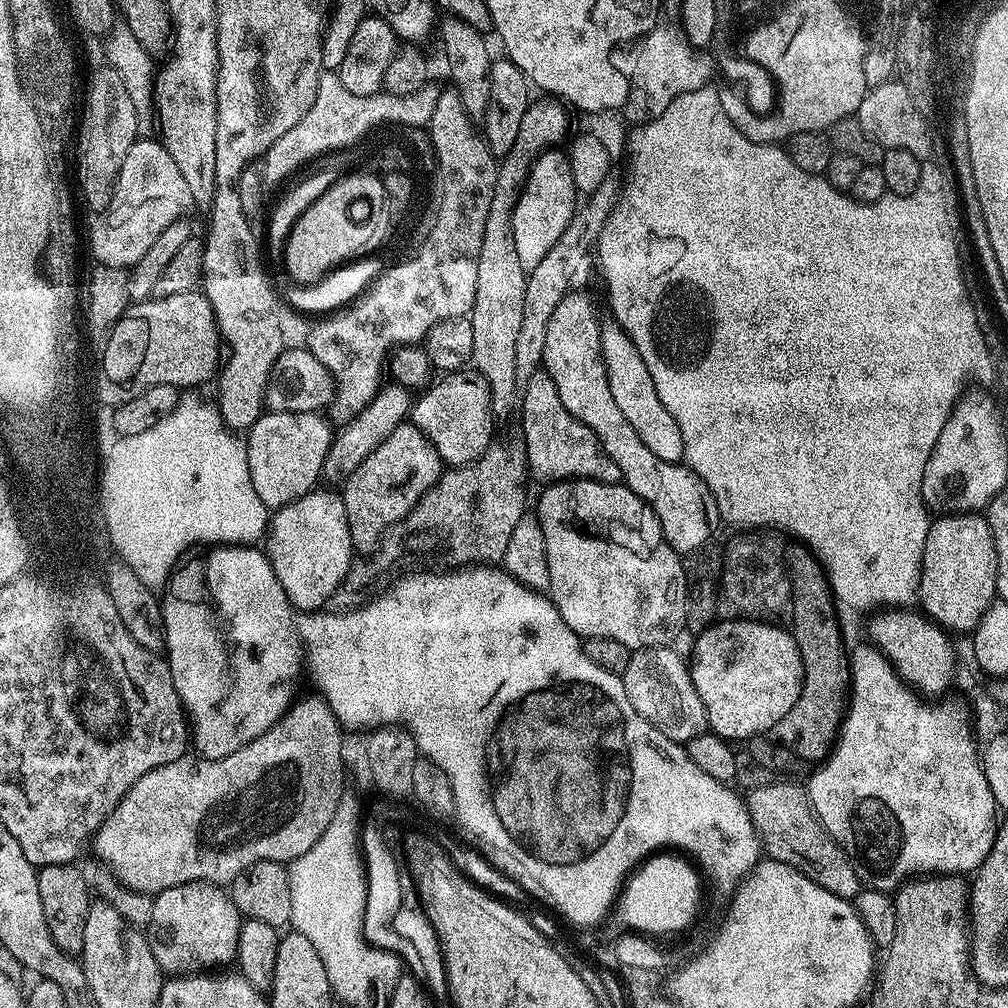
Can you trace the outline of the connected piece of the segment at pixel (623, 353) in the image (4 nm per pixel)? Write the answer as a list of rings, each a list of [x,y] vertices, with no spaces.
[[[611,318],[605,319],[600,325],[600,357],[606,366],[606,382],[610,382],[610,394],[618,410],[622,410],[626,422],[634,426],[634,434],[638,434],[642,443],[657,458],[662,458],[662,462],[681,463],[684,459],[684,443],[678,422],[674,422],[674,418],[670,418],[670,410],[662,406],[662,398],[658,398],[658,390],[654,387],[654,378],[650,378],[650,370],[646,370],[642,354],[638,354],[638,346],[634,346],[620,323]]]

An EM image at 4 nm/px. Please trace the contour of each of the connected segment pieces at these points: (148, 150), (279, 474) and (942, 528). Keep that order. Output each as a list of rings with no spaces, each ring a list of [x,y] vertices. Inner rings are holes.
[[[137,139],[136,144],[130,146],[130,154],[126,154],[126,158],[122,162],[116,184],[108,198],[108,205],[91,221],[92,227],[96,230],[95,248],[98,262],[115,268],[131,269],[132,265],[142,258],[142,254],[146,254],[146,250],[150,250],[150,246],[154,246],[158,234],[162,234],[162,230],[166,230],[166,226],[179,219],[187,208],[192,207],[190,186],[186,186],[186,178],[182,178],[178,165],[175,164],[174,158],[170,158],[163,143],[159,139]]]
[[[265,411],[247,429],[250,478],[258,498],[269,510],[294,502],[317,487],[316,479],[321,479],[324,459],[334,439],[334,432],[322,417],[315,412]]]
[[[958,512],[937,516],[929,523],[926,534],[918,604],[941,628],[968,634],[997,599],[994,538],[983,515]]]

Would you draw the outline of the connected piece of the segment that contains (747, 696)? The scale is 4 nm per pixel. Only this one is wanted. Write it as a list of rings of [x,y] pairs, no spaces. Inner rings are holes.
[[[724,624],[724,628],[712,628],[712,632],[708,632],[708,636],[704,636],[700,645],[690,653],[690,671],[698,698],[702,698],[702,706],[708,715],[708,728],[729,742],[737,742],[743,736],[748,736],[748,732],[767,730],[768,724],[780,720],[780,716],[788,712],[792,700],[796,700],[796,688],[800,688],[800,660],[796,660],[796,648],[792,648],[792,640],[788,640],[784,632],[776,632],[776,628],[760,628],[760,624]]]

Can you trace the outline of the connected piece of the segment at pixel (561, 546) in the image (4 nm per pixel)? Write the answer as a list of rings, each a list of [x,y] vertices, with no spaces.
[[[562,480],[555,484],[547,485],[543,489],[540,501],[536,504],[534,516],[540,521],[542,534],[545,535],[546,562],[549,563],[549,586],[546,589],[552,605],[562,614],[566,626],[574,630],[577,636],[587,638],[597,636],[598,638],[614,638],[614,642],[622,642],[622,646],[639,650],[642,648],[658,648],[667,645],[685,627],[685,616],[687,614],[688,598],[688,576],[684,573],[685,561],[681,553],[675,552],[666,542],[666,538],[660,529],[658,518],[652,512],[649,504],[639,500],[629,488],[623,483],[603,484],[597,480]]]

